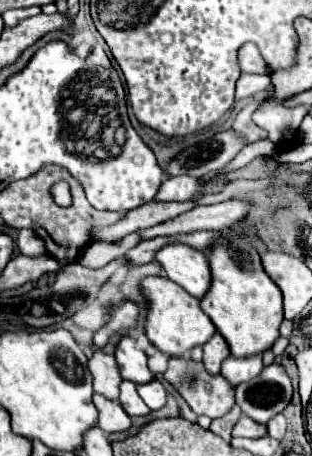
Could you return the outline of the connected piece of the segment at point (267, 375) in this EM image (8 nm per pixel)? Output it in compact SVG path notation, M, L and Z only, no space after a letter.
M272 364L272 366L266 366L258 378L236 386L236 404L242 408L242 414L246 414L248 418L252 418L254 422L266 424L266 422L272 418L272 420L266 424L268 436L280 440L280 438L286 434L286 418L282 416L282 412L284 412L286 406L292 402L292 392L294 392L294 390L292 390L290 378L288 378L288 374L284 372L284 368L278 366L278 364Z

